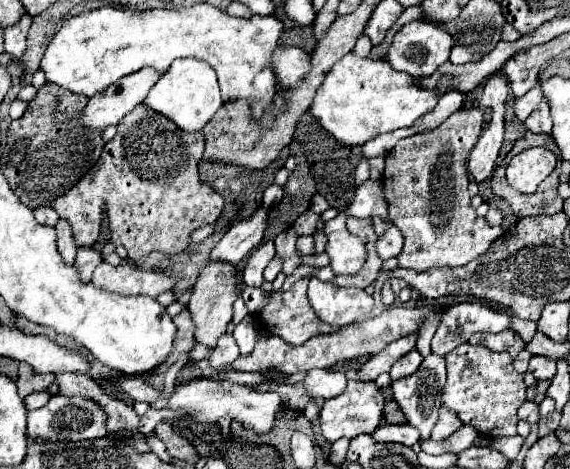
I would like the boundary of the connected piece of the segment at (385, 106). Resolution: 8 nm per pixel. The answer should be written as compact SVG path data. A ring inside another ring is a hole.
M349 53L331 67L309 111L337 141L345 145L363 145L377 135L401 127L413 127L417 119L429 113L439 103L441 95L449 91L455 91L453 75L443 75L437 87L427 89L421 85L421 77L393 71L385 59L371 61Z

